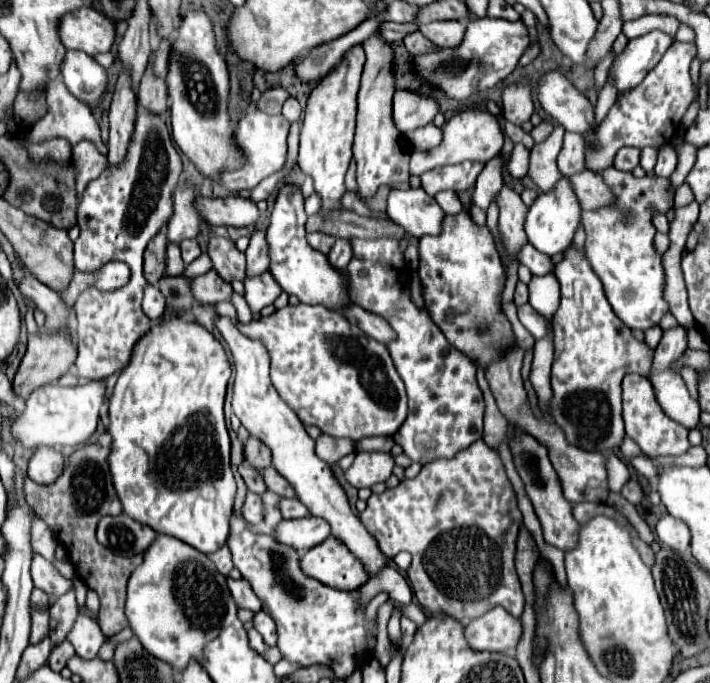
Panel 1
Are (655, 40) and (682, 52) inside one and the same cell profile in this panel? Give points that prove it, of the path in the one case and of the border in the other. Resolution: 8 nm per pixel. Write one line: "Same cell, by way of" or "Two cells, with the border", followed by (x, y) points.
Two cells, with the border (619, 94), (639, 85), (644, 80), (644, 77), (659, 63), (662, 55), (664, 55), (668, 47), (675, 40)

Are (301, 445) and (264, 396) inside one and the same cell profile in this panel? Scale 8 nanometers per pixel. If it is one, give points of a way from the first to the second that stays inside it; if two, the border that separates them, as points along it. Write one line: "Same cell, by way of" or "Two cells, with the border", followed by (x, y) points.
Same cell, by way of (300, 445)

